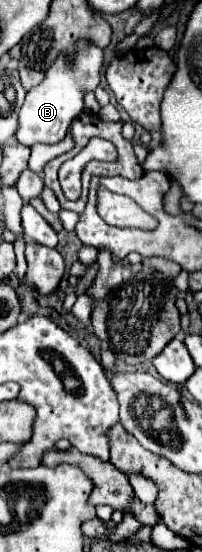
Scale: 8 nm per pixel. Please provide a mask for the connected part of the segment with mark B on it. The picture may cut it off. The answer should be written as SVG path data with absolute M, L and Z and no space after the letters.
M78 42L78 52L68 62L66 58L58 58L54 66L46 72L46 78L26 94L26 100L18 114L16 140L30 148L34 144L56 144L64 140L70 122L84 108L82 102L84 90L94 90L100 84L100 68L102 68L102 48L86 42Z

